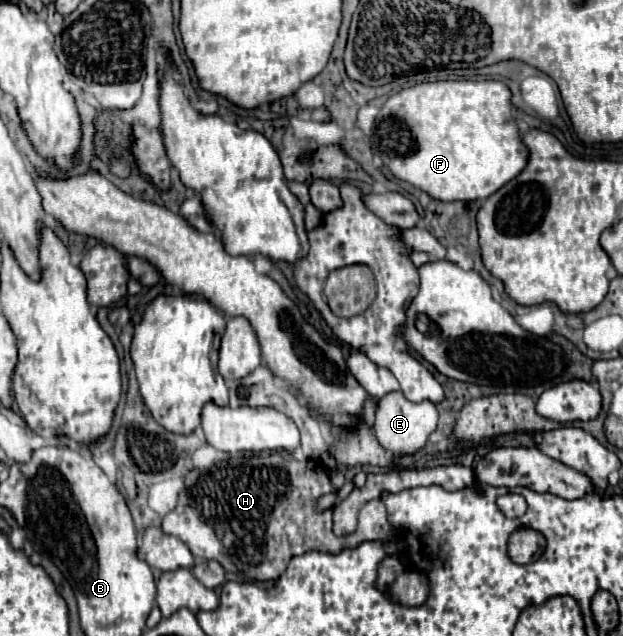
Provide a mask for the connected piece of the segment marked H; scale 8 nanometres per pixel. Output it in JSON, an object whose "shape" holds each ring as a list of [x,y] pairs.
{"shape":[[[232,454],[226,460],[216,462],[212,468],[192,470],[186,476],[186,488],[180,492],[178,506],[162,518],[162,530],[170,536],[180,538],[196,558],[218,560],[226,570],[244,574],[248,580],[278,580],[286,570],[292,556],[304,554],[306,550],[338,552],[342,548],[358,546],[366,540],[388,540],[394,536],[386,520],[386,508],[382,500],[372,500],[362,506],[358,516],[356,532],[348,536],[336,536],[332,532],[332,508],[316,512],[320,496],[332,492],[330,476],[322,462],[316,460],[288,460],[282,454]]]}

